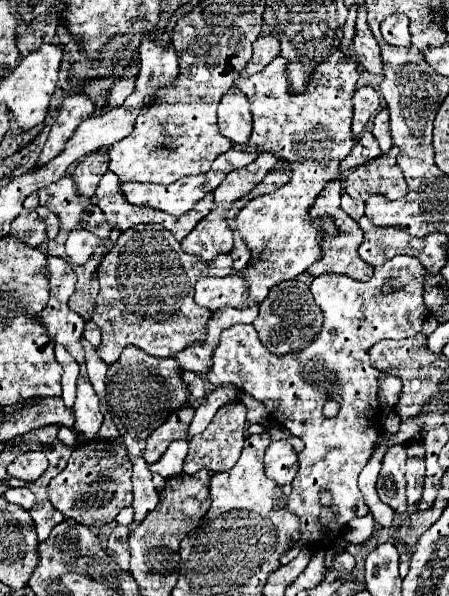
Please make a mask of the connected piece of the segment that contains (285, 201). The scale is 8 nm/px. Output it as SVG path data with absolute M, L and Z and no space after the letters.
M333 52L331 60L319 64L311 84L305 90L305 98L301 98L301 96L289 96L289 82L285 78L285 64L287 64L287 60L277 56L259 74L235 80L235 86L241 92L245 92L245 96L249 98L249 104L251 104L253 132L251 132L251 138L247 142L249 148L253 144L259 148L259 152L279 154L283 160L291 162L293 176L291 176L289 184L281 186L279 190L275 190L269 196L259 196L259 198L247 202L237 212L235 226L251 250L251 260L241 274L229 274L225 278L201 278L195 284L195 302L199 306L209 308L211 312L217 312L221 308L251 308L255 304L261 304L275 284L279 284L283 280L297 278L299 272L305 272L313 262L317 262L323 256L321 242L327 236L337 236L337 226L331 218L325 216L325 218L313 220L313 218L309 218L309 212L311 212L311 206L315 204L319 192L327 186L327 182L331 182L335 176L339 176L341 160L355 146L353 132L351 132L351 120L353 120L351 98L353 98L353 86L359 78L359 70L357 70L357 64L353 58L345 60L341 52Z

